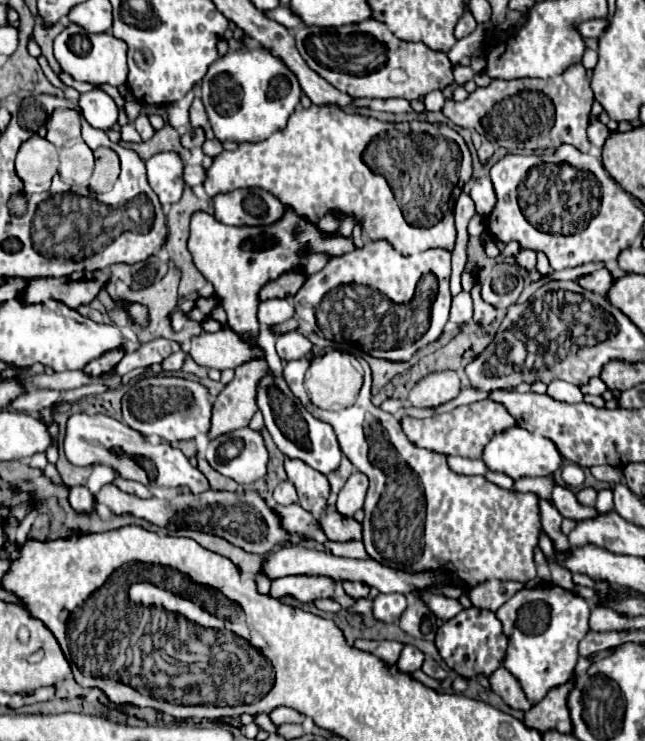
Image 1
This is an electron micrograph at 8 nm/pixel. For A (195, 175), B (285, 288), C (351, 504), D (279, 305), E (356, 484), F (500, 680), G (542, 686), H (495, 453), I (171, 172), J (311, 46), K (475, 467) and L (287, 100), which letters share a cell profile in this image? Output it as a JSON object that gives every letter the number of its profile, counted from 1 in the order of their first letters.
{"A":1,"B":2,"C":3,"D":4,"E":3,"F":5,"G":6,"H":7,"I":8,"J":9,"K":10,"L":11}

